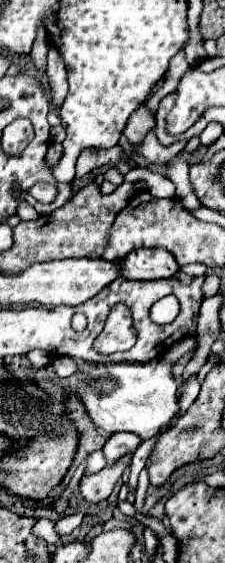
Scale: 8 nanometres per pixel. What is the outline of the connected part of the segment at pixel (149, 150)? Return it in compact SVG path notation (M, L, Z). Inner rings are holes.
M155 127L143 137L141 143L137 143L133 147L135 157L145 159L147 165L165 165L167 161L171 161L179 151L183 151L187 145L187 141L175 141L171 145L161 145L159 139L155 137Z

